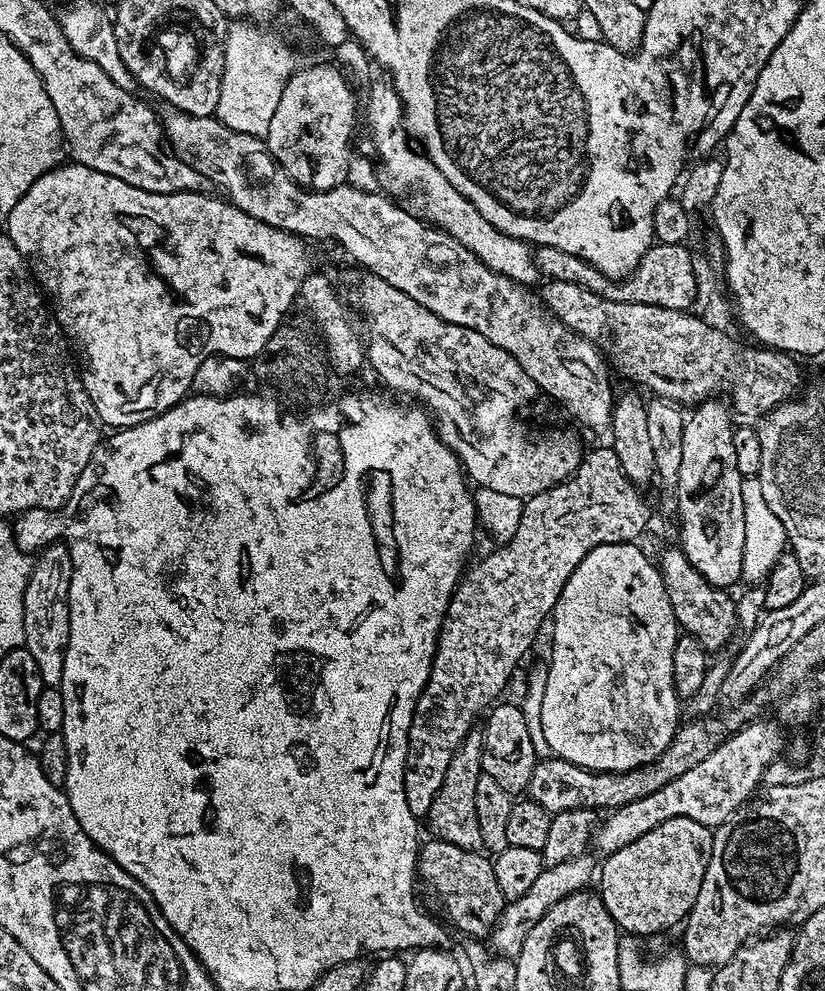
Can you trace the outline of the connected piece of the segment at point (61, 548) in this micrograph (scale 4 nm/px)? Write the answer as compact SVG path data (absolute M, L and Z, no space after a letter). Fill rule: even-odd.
M57 542L41 549L33 563L31 576L26 582L24 595L24 642L23 647L30 650L34 662L38 662L38 674L45 686L59 685L64 669L64 655L70 638L70 606L68 605L68 591L72 577L72 559L66 544Z

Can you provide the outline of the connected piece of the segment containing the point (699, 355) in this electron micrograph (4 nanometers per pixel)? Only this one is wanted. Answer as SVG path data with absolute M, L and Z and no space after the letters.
M548 280L546 286L548 289L542 295L542 300L549 313L556 316L570 331L577 332L597 346L603 346L608 340L606 356L611 367L616 367L626 379L649 388L653 397L671 401L677 406L695 406L717 394L723 394L730 405L735 423L739 427L750 428L759 425L768 413L799 393L796 391L800 388L800 368L789 353L763 346L744 349L734 337L727 336L722 329L707 324L700 316L691 316L691 311L663 308L651 302L627 304L624 300L607 300L606 297L591 292L591 287L574 282Z

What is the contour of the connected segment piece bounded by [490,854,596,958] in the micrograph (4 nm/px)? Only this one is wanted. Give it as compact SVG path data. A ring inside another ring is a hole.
M585 854L558 865L545 867L526 894L509 901L490 932L493 951L498 951L495 953L506 958L515 958L521 950L521 942L524 941L526 934L541 920L549 908L556 905L562 898L568 897L570 893L585 891L596 876L596 862L594 866L591 856L593 855Z

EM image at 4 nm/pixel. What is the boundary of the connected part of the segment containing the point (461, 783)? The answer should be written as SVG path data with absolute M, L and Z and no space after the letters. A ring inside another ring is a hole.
M473 730L468 733L450 766L446 766L446 778L442 778L442 787L434 794L434 803L430 805L426 817L428 828L435 839L458 846L464 851L479 852L483 849L482 834L478 830L478 813L474 807L474 793L478 787L478 778L482 774L482 738L483 731Z

